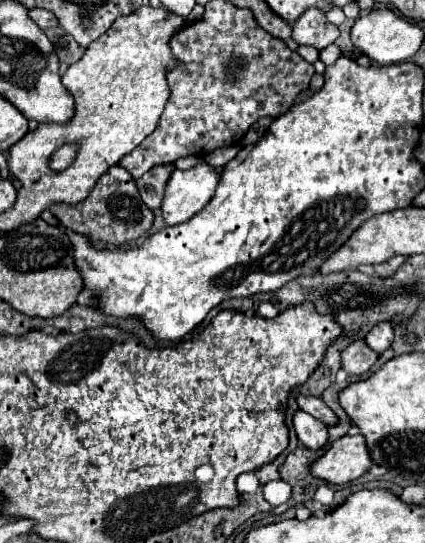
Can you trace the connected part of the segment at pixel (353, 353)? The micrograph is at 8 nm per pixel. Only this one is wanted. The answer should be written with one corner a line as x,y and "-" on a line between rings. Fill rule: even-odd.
356,340
342,352
342,368
348,376
360,376
372,368
376,358
378,354
372,352
364,340

